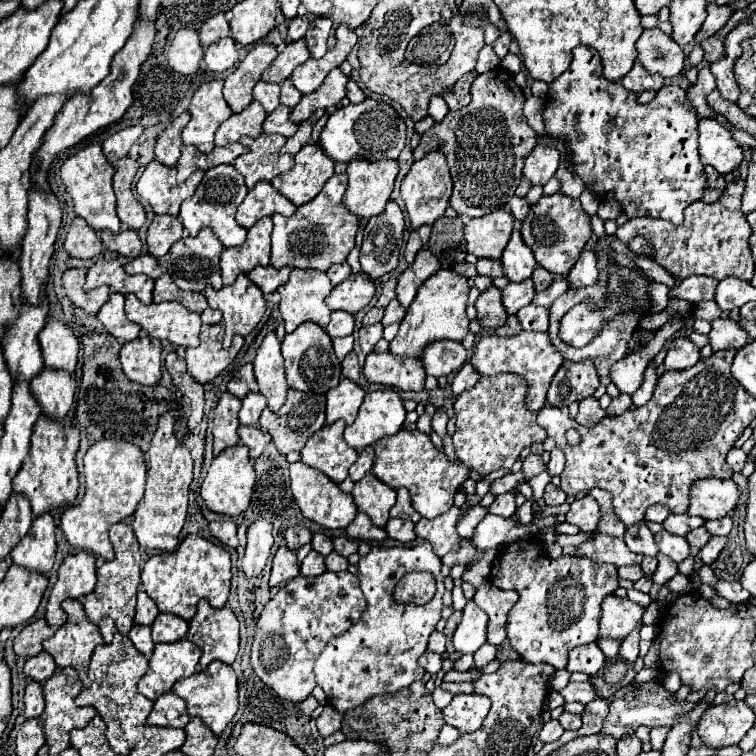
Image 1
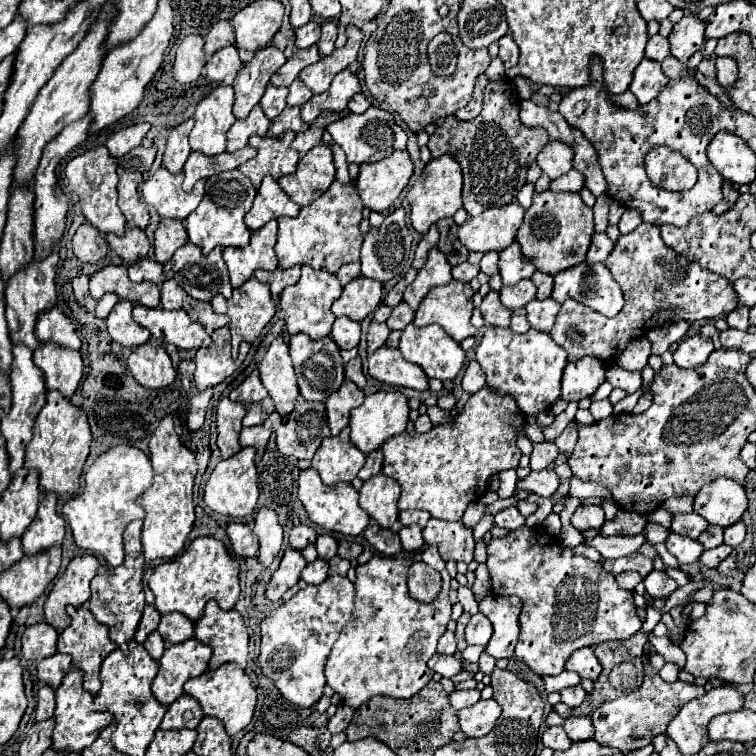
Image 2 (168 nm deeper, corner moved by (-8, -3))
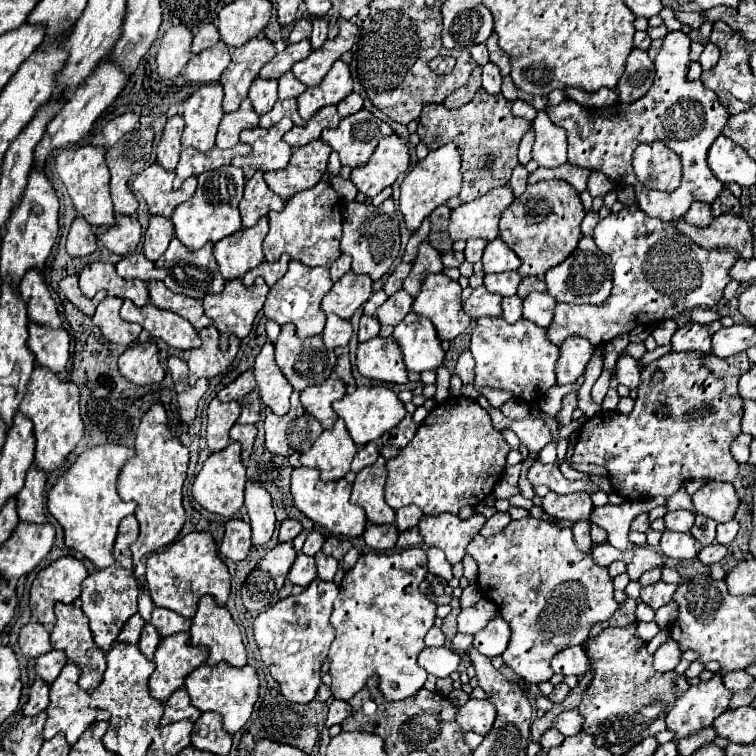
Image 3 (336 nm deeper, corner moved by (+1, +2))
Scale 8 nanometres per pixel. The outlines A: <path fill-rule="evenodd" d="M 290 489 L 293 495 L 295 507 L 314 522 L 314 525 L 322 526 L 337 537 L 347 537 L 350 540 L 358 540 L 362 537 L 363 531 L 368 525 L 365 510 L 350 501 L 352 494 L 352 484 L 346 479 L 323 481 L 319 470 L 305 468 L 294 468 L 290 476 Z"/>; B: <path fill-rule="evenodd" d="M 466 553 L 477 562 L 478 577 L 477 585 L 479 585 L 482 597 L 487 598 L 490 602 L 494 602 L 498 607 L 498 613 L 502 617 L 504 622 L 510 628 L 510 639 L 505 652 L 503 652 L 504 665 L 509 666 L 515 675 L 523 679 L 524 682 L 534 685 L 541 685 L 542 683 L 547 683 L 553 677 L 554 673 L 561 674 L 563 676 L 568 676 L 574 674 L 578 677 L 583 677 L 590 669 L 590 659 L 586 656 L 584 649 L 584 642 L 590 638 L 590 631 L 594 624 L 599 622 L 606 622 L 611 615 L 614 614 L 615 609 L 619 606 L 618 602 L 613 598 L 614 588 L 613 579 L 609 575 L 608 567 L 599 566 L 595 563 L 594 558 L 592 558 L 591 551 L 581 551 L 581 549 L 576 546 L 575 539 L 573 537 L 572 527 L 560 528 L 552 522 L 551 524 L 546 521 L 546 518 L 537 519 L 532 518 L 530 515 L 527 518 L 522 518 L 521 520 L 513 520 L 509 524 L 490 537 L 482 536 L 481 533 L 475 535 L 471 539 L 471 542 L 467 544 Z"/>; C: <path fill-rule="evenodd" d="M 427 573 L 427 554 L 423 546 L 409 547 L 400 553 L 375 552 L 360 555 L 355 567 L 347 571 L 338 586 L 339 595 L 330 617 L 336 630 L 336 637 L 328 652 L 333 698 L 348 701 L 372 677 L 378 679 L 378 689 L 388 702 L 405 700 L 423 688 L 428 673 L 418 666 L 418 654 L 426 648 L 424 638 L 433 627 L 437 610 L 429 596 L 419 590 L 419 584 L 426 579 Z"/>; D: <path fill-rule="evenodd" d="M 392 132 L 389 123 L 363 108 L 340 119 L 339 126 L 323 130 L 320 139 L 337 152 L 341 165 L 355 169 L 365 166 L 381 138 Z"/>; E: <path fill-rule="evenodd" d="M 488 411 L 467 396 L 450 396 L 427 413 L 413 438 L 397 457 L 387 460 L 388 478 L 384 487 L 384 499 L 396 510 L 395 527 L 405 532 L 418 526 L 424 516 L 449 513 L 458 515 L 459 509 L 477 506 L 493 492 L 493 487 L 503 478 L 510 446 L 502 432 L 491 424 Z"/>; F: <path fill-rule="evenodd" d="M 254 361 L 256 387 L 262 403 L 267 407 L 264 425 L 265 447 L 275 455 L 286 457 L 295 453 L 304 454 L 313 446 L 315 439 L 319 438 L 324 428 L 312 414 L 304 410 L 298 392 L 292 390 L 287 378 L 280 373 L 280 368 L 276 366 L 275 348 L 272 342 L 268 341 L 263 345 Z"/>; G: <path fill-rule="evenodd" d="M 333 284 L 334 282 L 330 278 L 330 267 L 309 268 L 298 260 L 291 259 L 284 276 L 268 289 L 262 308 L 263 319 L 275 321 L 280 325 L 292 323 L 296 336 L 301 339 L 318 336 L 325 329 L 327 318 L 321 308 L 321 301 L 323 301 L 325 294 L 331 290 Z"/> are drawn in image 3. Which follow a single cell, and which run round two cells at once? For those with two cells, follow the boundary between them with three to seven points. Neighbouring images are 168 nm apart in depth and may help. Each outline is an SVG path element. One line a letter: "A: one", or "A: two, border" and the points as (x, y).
A: one
B: two, border (583, 645), (574, 644), (561, 649), (550, 660), (549, 664), (553, 673)
C: one
D: one
E: two, border (396, 511), (407, 504), (414, 504), (424, 514)
F: two, border (293, 391), (289, 399), (289, 409), (283, 415), (277, 415), (270, 408), (267, 408)
G: one

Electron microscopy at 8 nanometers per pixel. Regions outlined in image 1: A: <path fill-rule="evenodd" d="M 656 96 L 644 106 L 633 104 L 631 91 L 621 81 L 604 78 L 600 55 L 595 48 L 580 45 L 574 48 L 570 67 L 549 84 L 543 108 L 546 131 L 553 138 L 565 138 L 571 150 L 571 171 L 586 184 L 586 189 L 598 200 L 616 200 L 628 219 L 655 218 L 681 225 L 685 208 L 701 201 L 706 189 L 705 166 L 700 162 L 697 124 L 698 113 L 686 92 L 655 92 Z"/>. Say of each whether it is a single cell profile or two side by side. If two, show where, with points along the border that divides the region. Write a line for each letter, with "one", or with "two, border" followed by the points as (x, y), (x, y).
A: one

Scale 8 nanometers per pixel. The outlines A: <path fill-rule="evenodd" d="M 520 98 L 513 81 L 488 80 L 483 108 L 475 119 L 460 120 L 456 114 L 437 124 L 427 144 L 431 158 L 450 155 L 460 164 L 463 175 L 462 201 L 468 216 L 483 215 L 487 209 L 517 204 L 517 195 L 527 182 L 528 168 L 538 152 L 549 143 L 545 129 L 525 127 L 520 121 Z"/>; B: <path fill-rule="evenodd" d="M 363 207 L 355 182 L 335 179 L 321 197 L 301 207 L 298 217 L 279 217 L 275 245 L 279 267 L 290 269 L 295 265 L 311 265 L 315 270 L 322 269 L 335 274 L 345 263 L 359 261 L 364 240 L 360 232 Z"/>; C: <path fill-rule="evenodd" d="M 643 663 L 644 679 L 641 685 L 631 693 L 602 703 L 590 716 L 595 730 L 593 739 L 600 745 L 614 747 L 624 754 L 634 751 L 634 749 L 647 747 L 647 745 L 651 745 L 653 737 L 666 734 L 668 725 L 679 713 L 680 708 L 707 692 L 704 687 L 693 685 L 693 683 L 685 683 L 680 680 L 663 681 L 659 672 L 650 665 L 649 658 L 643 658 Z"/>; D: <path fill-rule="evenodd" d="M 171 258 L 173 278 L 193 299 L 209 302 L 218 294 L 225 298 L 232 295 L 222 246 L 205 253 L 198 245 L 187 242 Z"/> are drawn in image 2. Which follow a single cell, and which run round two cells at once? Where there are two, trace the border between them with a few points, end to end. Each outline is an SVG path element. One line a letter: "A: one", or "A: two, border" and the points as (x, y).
A: one
B: one
C: one
D: one

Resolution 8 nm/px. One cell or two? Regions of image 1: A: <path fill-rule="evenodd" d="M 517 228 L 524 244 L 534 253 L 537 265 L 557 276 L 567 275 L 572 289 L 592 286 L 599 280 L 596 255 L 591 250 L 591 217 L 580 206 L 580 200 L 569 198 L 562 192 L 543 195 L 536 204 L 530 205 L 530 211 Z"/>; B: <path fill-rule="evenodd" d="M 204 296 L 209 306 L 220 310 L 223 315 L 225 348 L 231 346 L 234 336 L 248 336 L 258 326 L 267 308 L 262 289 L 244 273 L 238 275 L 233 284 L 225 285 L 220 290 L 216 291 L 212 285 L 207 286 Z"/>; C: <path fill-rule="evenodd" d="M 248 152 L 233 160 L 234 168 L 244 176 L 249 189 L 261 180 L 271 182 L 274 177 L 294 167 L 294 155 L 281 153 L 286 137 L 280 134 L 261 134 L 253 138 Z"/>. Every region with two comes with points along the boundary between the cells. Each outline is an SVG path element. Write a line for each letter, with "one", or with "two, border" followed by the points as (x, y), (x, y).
A: two, border (590, 242), (580, 250), (567, 275)
B: one
C: one

